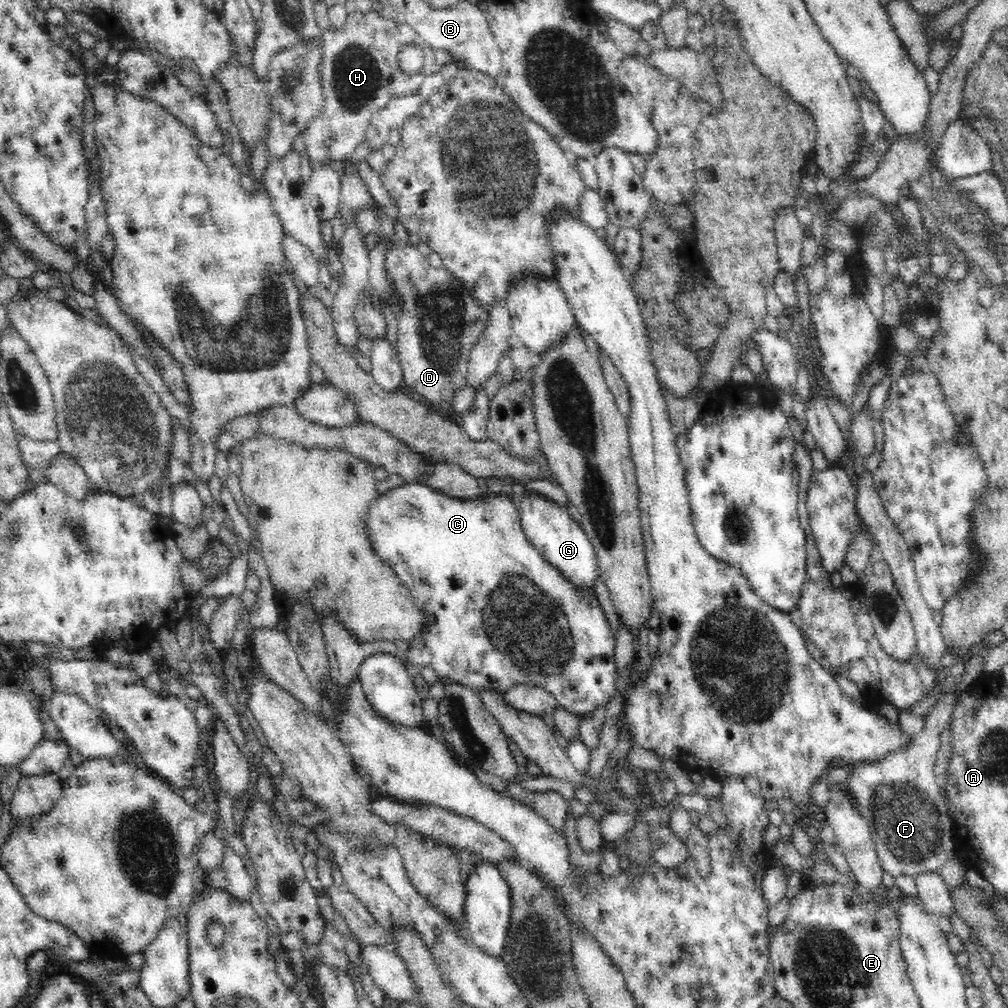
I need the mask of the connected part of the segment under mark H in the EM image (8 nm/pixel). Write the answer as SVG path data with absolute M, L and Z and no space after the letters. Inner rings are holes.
M359 10L349 13L342 28L330 27L323 32L319 48L318 74L324 103L320 114L308 121L303 132L306 155L314 164L351 160L354 150L365 139L371 116L378 109L384 108L395 96L416 96L423 78L440 74L446 64L456 59L450 51L430 48L410 26L380 19L372 10L366 14ZM412 45L424 51L424 68L416 76L404 74L398 66L398 54L405 46Z

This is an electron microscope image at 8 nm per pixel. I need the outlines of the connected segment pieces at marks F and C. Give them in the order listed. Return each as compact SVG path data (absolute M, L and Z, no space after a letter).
M944 693L929 710L924 728L911 736L904 752L894 752L882 762L855 764L844 783L855 810L870 827L883 871L892 877L939 873L956 852L953 821L933 774L940 733L954 712L952 708L953 693Z
M406 482L402 486L389 489L381 494L378 503L368 514L370 539L372 539L372 545L374 545L376 553L390 561L396 575L410 589L412 598L415 600L415 606L421 609L421 614L425 618L422 633L414 636L409 641L410 650L398 656L402 664L413 670L428 666L438 674L440 679L450 678L456 683L479 692L486 689L502 692L515 684L543 688L555 698L558 706L579 716L592 712L599 706L605 706L612 700L612 696L617 691L616 679L618 674L613 657L616 638L594 590L590 590L590 592L575 590L575 586L571 586L547 560L542 558L538 549L524 533L522 519L520 518L521 509L514 504L514 500L508 494L505 494L505 490L500 494L487 491L480 498L463 500L462 498L452 498L438 493L436 490L416 482Z

